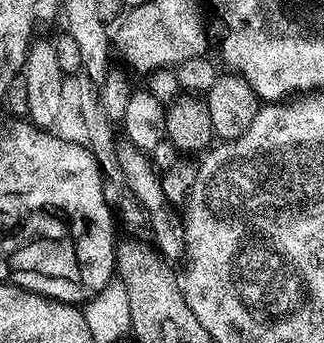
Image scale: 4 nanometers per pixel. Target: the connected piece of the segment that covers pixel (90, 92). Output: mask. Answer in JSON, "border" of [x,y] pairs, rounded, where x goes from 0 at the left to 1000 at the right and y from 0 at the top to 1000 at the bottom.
{"border":[[[247,207],[228,219],[194,222],[185,254],[179,329],[154,359],[130,367],[133,382],[148,382],[198,411],[222,411],[250,429],[269,431],[299,469],[321,504],[330,493],[364,487],[358,434],[361,408],[352,411],[346,356],[309,306],[312,236],[290,236],[275,210]]]}

